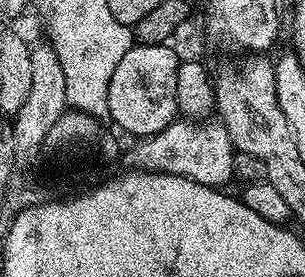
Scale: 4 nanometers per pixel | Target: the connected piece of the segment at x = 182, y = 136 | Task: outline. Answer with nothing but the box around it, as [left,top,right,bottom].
[127,120,234,187]

